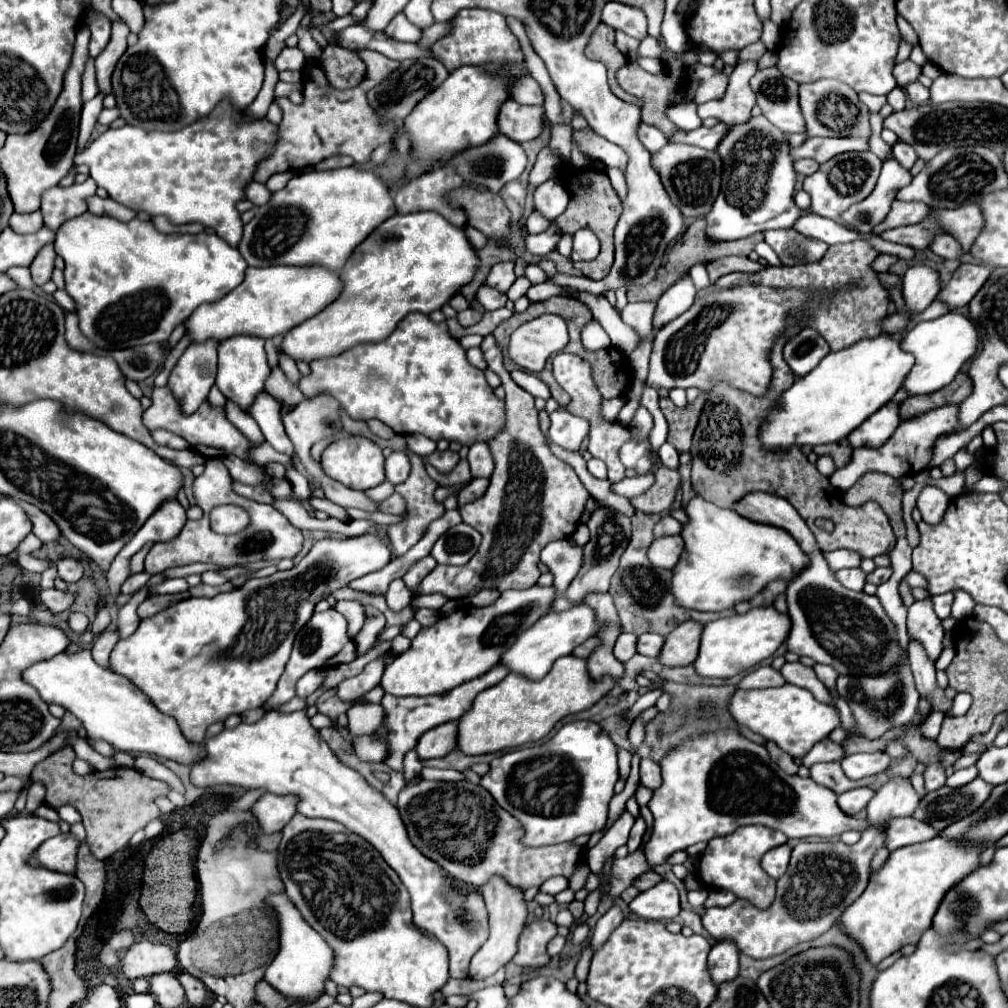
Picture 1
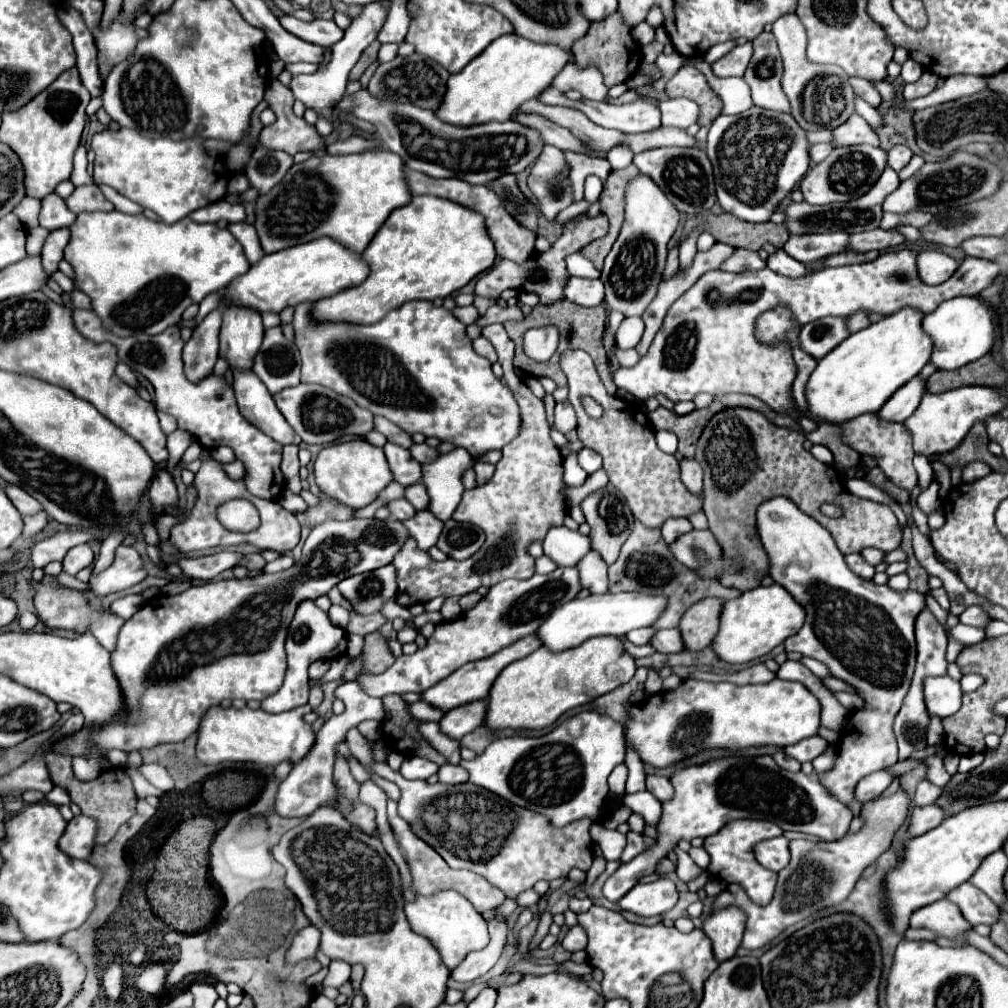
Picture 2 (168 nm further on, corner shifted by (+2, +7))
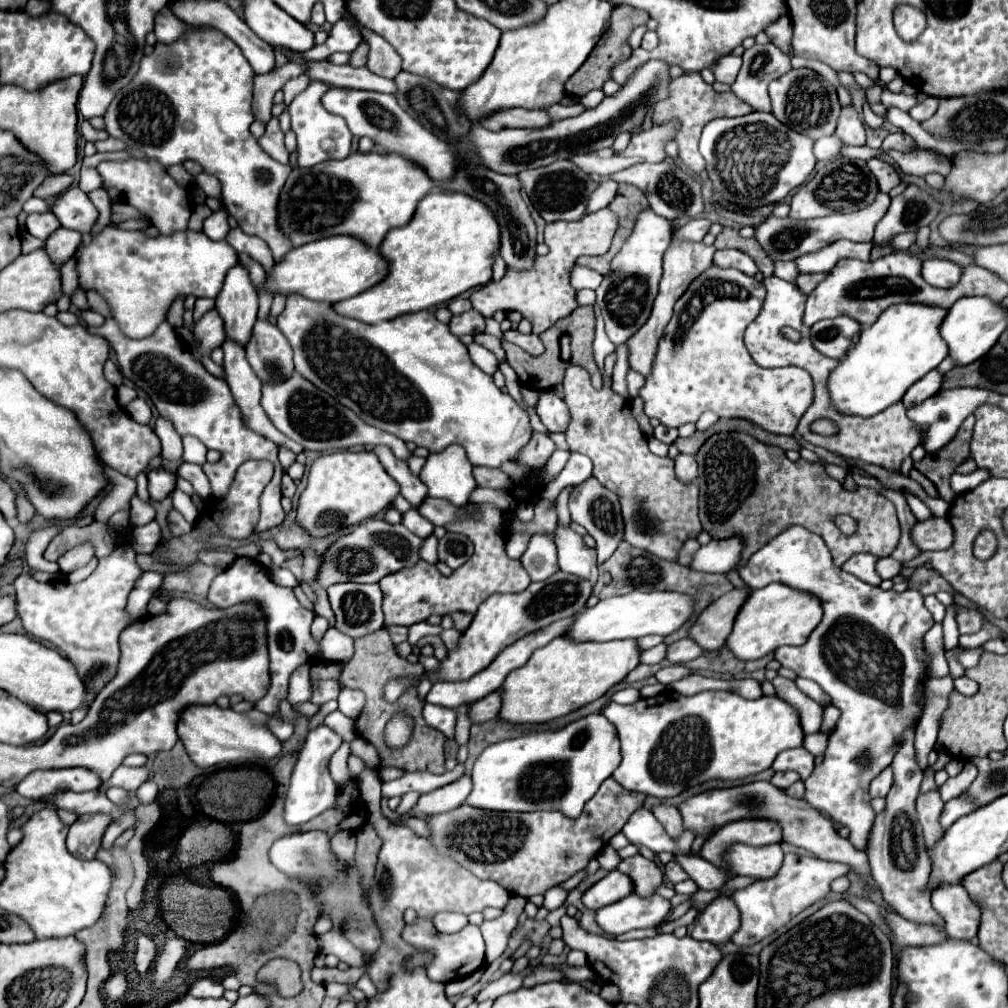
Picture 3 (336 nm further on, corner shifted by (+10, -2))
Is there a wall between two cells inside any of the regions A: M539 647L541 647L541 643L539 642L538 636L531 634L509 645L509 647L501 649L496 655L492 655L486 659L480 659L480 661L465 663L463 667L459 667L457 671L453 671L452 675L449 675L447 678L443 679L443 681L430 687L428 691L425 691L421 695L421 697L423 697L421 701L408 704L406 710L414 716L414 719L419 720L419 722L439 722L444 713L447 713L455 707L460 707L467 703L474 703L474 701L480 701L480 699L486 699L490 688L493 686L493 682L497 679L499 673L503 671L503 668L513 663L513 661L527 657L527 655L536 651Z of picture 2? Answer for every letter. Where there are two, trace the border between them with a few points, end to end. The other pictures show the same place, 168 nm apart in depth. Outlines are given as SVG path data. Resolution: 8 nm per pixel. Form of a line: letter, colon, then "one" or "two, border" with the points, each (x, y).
A: two, border (421, 700), (438, 708), (443, 713)

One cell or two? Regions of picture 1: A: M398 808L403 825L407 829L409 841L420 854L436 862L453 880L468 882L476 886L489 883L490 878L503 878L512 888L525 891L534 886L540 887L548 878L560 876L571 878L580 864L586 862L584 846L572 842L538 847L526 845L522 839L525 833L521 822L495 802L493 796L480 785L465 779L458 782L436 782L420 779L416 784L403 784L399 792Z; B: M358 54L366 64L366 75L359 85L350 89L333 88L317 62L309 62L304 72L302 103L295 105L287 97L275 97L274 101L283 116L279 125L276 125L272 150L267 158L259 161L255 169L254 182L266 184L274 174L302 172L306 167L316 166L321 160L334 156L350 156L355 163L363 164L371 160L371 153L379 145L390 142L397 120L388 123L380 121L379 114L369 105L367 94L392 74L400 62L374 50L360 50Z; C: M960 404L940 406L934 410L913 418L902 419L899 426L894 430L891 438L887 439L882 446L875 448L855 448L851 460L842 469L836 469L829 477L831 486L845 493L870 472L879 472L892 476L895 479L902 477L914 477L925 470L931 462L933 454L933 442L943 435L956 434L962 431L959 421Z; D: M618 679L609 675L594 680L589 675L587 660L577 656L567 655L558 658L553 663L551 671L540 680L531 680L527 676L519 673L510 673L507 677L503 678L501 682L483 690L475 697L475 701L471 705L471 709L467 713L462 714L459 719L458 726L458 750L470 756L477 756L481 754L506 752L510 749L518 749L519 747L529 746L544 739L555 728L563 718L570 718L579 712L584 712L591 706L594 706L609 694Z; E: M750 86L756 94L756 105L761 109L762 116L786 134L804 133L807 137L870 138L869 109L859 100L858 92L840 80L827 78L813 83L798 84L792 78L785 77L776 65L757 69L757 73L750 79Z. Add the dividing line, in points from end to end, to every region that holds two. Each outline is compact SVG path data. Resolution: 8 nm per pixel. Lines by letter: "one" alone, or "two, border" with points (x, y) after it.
A: one
B: one
C: one
D: one
E: two, border (799, 84), (797, 89), (798, 106), (803, 119), (804, 133)

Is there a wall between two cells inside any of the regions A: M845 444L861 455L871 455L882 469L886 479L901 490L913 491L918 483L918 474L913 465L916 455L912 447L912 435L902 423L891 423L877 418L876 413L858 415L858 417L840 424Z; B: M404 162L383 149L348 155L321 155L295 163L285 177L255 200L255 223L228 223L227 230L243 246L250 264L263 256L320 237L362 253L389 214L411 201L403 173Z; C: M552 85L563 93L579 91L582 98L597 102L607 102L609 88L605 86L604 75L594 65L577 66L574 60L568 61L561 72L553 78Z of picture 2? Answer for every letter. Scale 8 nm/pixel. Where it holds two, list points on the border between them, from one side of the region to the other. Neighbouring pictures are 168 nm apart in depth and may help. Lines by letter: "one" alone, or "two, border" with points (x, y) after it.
A: one
B: two, border (252, 224), (260, 248), (266, 253)
C: one

